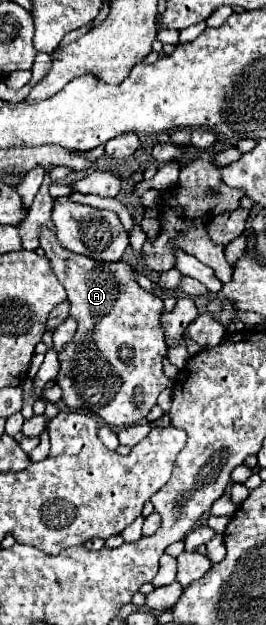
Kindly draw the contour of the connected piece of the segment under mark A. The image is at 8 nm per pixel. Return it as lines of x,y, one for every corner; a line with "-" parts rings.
41,228
39,240
45,256
51,260
53,272
67,290
67,300
71,302
69,314
79,324
75,336
59,354
61,368
55,382
63,392
61,400
73,410
89,410
97,414
113,428
127,428
137,424
157,404
157,396
165,388
173,386
173,382
169,382
163,374
163,358
167,356
167,344
159,326
163,300
153,292
143,290
133,278
135,270
125,262
97,262
87,256
75,254
63,248
47,228

